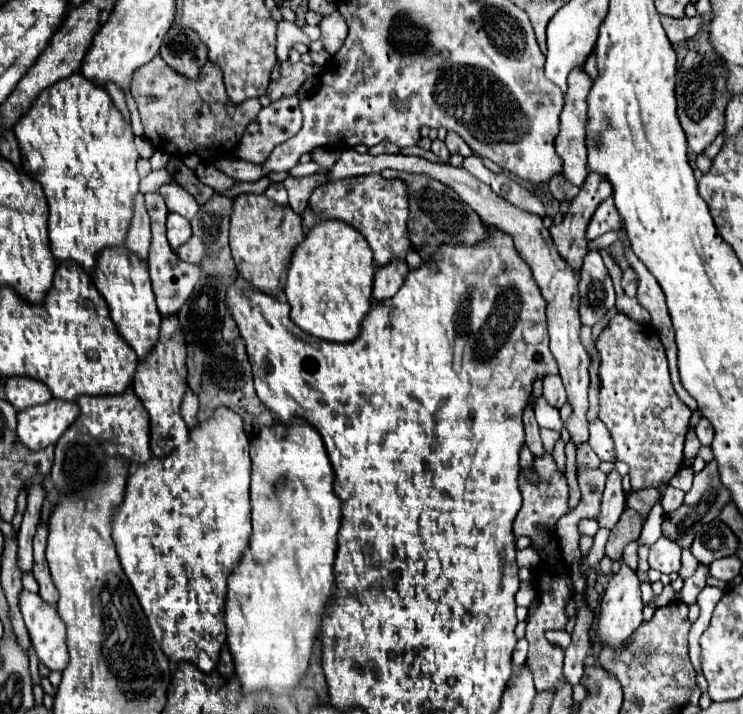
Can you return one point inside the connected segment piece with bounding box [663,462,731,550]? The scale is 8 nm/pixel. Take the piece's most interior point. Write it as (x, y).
(707, 496)

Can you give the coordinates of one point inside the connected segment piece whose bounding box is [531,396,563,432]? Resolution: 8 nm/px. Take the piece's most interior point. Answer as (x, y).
(547, 416)

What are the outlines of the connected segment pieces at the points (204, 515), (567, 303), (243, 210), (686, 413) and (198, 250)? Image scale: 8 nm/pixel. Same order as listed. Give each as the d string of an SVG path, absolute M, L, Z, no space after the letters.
M227 408L215 410L213 418L197 424L191 436L167 458L151 458L127 480L125 498L113 516L113 542L125 576L129 578L151 632L171 662L191 662L211 672L225 646L223 606L227 578L243 558L251 538L250 444L239 414Z
M347 148L341 158L333 164L333 168L327 170L327 178L331 182L335 180L343 180L343 178L353 178L353 176L363 176L363 174L375 174L381 172L383 168L395 168L395 170L405 170L405 172L419 172L419 174L427 174L447 186L451 186L481 218L483 222L487 222L487 226L493 226L505 234L509 234L515 242L515 250L519 252L519 256L529 264L533 278L537 282L537 286L541 288L543 298L547 300L547 322L549 322L549 336L551 336L551 352L559 364L559 376L563 378L563 384L567 388L567 400L573 406L573 414L567 422L567 428L575 440L575 444L583 442L589 438L587 432L587 388L589 388L589 354L583 348L581 340L579 340L579 332L581 332L581 320L579 320L579 290L577 290L577 282L579 282L579 272L573 272L569 268L569 264L559 256L557 248L551 242L549 232L543 228L543 220L537 214L525 212L513 204L509 204L507 200L503 200L501 196L497 196L487 184L479 182L473 174L469 174L463 166L455 168L451 164L433 164L429 160L417 158L417 156L401 156L401 154L383 154L383 156L371 156L371 154L357 154L353 148Z
M241 194L233 202L229 244L237 272L257 290L279 296L283 292L283 272L291 262L293 250L305 238L301 216L297 216L289 206L275 206L265 198L265 194Z
M617 314L615 318L611 318L609 326L601 332L597 340L597 350L601 354L599 418L607 424L613 436L617 460L629 464L633 490L649 488L649 486L657 488L659 484L673 478L683 464L683 442L691 418L691 410L677 398L673 390L667 368L667 356L659 340L659 334L655 334L655 328L651 324L639 324L627 318L625 314Z
M191 236L179 250L177 256L185 262L201 262L207 254L207 246L199 236Z

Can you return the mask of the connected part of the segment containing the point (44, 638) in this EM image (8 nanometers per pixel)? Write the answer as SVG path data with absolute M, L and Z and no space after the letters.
M23 590L19 596L19 608L25 618L25 626L31 636L37 658L55 672L63 672L69 662L65 646L65 624L57 610L43 602L39 594Z

